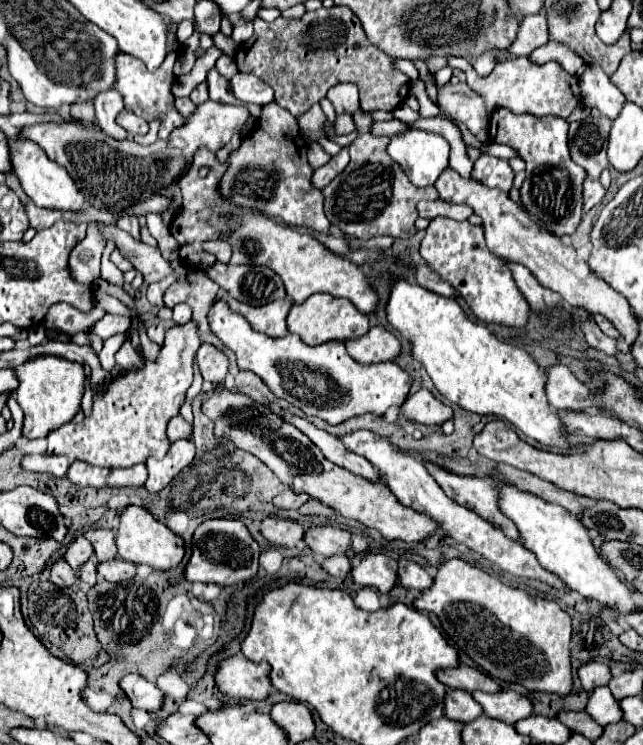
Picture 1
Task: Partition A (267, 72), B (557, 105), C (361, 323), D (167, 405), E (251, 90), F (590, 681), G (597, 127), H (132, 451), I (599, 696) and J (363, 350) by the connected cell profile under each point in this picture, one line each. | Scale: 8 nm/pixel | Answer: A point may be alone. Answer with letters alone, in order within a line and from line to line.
A
B
C
D H
E
F
G
I
J

